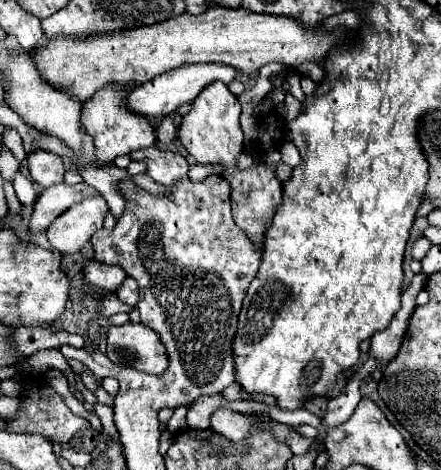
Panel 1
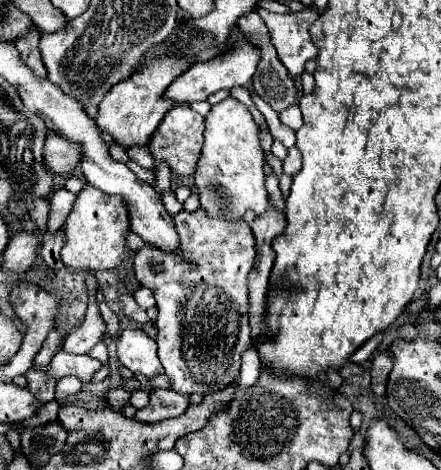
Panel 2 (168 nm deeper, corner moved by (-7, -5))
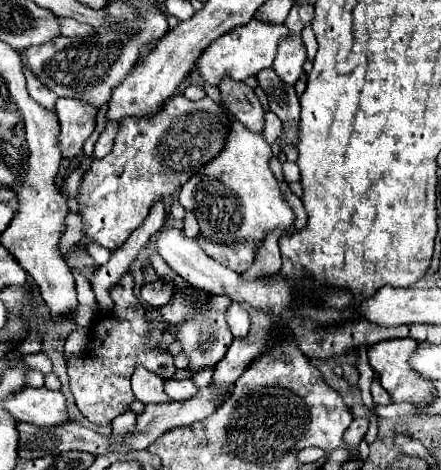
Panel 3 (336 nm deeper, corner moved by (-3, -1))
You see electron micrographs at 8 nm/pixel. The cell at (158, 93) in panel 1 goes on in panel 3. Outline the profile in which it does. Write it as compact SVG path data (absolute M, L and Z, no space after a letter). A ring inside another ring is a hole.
M250 20L248 24L220 36L218 40L214 40L198 58L196 58L196 68L202 76L204 82L208 82L210 86L218 86L224 78L232 78L232 80L246 80L250 76L256 76L262 68L272 66L274 56L276 56L276 48L278 48L278 40L282 36L286 36L288 30L284 26L272 26L272 24L264 24L260 20Z

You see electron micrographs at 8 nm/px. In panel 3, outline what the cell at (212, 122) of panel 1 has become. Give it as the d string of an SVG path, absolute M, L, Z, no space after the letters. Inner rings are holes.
M228 110L226 114L230 124L224 148L184 184L178 202L184 208L192 208L196 212L200 232L208 240L220 244L250 240L258 246L274 228L292 232L294 212L282 200L278 182L268 168L268 160L272 156L270 144L262 134L250 132L244 124L240 124L240 120L236 120Z

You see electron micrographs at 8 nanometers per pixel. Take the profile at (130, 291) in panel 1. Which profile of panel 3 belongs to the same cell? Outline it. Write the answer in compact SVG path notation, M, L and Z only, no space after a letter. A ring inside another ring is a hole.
M148 282L142 286L140 296L148 306L158 308L158 306L164 306L172 300L172 290L162 282Z

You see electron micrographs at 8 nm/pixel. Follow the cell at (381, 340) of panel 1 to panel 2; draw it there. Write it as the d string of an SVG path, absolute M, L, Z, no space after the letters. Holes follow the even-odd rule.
M378 354L372 360L372 392L376 396L384 396L384 392L386 392L386 380L388 380L390 370L392 370L390 356Z

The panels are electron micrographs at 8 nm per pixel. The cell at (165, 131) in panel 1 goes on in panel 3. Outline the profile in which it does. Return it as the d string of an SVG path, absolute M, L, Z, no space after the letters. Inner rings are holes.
M182 94L172 96L152 120L124 118L120 124L122 128L114 140L112 152L106 158L92 162L76 194L84 236L88 236L94 244L104 246L110 252L116 252L128 240L128 236L142 224L154 200L172 196L178 186L182 186L198 168L202 168L220 152L228 132L228 118L220 104L212 102L208 96L198 102L190 102Z

